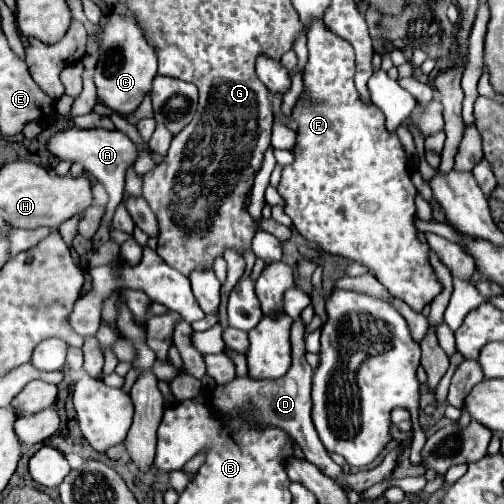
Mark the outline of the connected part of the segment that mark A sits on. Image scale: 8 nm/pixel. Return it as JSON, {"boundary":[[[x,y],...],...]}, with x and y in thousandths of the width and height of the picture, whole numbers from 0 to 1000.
{"boundary":[[[139,252],[131,260],[111,264],[91,284],[91,296],[95,296],[95,304],[103,312],[111,312],[119,319],[163,323],[167,339],[210,371],[210,379],[218,387],[218,399],[210,407],[210,421],[200,435],[198,450],[183,474],[185,488],[192,494],[218,474],[216,446],[222,440],[230,407],[242,399],[242,387],[246,387],[246,347],[250,347],[250,335],[270,315],[270,288],[234,256],[214,260],[214,256],[155,256],[155,252]]]}

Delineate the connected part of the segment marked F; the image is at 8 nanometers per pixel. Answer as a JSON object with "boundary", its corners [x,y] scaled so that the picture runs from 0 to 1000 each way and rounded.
{"boundary":[[[619,38],[611,46],[611,62],[607,62],[607,85],[611,85],[611,125],[603,129],[603,141],[599,141],[599,165],[603,165],[603,177],[579,216],[579,236],[591,244],[591,256],[587,256],[587,288],[579,292],[579,304],[583,304],[583,319],[567,331],[560,331],[560,351],[556,351],[556,367],[552,367],[552,383],[563,391],[567,407],[563,407],[563,419],[567,427],[579,435],[579,446],[587,450],[587,458],[615,482],[627,482],[631,494],[639,502],[655,502],[655,506],[675,506],[675,510],[687,510],[694,518],[706,518],[714,526],[726,526],[734,534],[734,542],[790,593],[798,593],[802,601],[810,601],[821,617],[837,617],[841,605],[857,601],[857,593],[877,581],[877,562],[869,554],[869,546],[861,542],[857,526],[853,526],[853,490],[849,482],[837,482],[829,474],[829,454],[825,454],[825,371],[817,367],[813,359],[813,339],[810,339],[810,315],[806,315],[806,304],[802,304],[802,292],[790,276],[786,264],[774,264],[766,256],[766,236],[762,236],[762,224],[742,208],[742,204],[730,204],[714,192],[710,177],[702,173],[702,97],[698,89],[671,73],[667,65],[659,65],[643,46],[639,38]]]}

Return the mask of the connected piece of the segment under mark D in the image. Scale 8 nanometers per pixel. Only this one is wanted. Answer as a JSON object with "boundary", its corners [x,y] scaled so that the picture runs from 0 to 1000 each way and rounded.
{"boundary":[[[583,637],[579,645],[579,665],[575,665],[575,681],[579,681],[579,728],[571,732],[567,744],[560,744],[556,752],[492,752],[492,748],[468,748],[464,756],[456,756],[452,764],[437,764],[433,776],[421,784],[421,804],[440,819],[468,819],[480,823],[496,835],[508,839],[524,839],[524,843],[540,843],[552,851],[563,851],[571,863],[579,863],[591,883],[603,895],[603,907],[623,919],[647,946],[663,950],[671,958],[671,966],[694,966],[698,974],[722,974],[730,966],[738,966],[742,958],[774,946],[778,931],[786,927],[786,911],[790,899],[798,895],[798,887],[782,891],[778,899],[770,899],[762,907],[762,915],[738,931],[738,935],[710,935],[710,938],[683,938],[675,923],[667,923],[655,903],[647,899],[643,883],[635,879],[627,851],[619,843],[615,831],[615,812],[619,812],[619,792],[615,792],[615,768],[619,768],[619,728],[607,720],[607,692],[603,692],[603,645],[599,637]]]}

